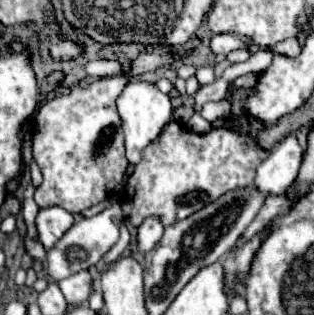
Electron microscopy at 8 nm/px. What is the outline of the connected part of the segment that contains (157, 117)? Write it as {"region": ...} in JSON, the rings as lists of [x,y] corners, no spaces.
{"region":[[[137,81],[137,83],[127,83],[115,103],[117,103],[117,111],[119,111],[121,121],[123,121],[127,159],[129,159],[131,165],[137,165],[141,161],[143,149],[149,143],[153,143],[159,137],[159,133],[163,131],[163,127],[171,121],[171,115],[173,115],[171,101],[153,83],[141,83],[141,81]]]}

